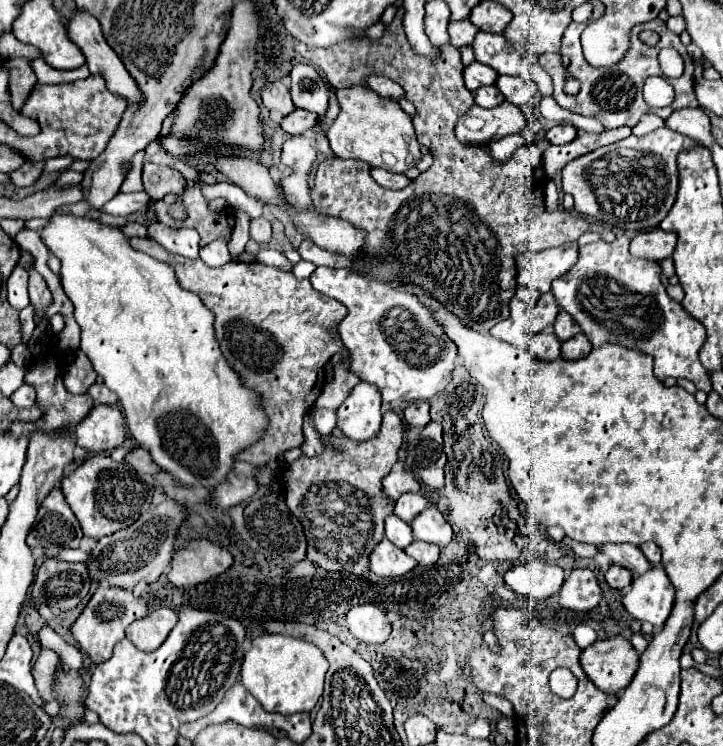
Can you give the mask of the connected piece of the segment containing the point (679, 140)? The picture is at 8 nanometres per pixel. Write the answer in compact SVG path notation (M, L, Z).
M662 126L648 136L628 136L620 142L602 146L592 154L584 154L568 162L562 170L562 188L574 196L576 212L592 218L602 218L612 228L648 230L660 226L670 212L676 190L678 170L676 158L682 150L694 148L698 142Z

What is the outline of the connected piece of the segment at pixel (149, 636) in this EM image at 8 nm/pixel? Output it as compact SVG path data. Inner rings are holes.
M158 608L126 628L126 638L144 652L154 652L176 626L178 616L170 608Z

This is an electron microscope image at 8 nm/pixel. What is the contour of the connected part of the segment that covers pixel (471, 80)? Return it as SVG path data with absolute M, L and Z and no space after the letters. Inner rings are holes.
M472 62L470 66L464 68L464 80L466 80L466 88L470 92L474 92L486 84L496 84L496 78L498 78L496 70L492 70L486 64L480 64L480 62Z

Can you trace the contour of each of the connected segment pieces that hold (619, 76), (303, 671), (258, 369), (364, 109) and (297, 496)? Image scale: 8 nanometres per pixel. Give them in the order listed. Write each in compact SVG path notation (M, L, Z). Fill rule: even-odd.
M652 20L652 22L646 22L646 24L640 24L640 26L634 26L632 28L632 34L630 34L630 48L628 48L628 54L624 54L624 58L620 62L616 62L616 66L606 66L606 68L596 68L596 66L588 66L588 62L584 62L584 54L582 54L582 46L580 46L580 34L584 30L584 24L570 24L568 30L564 32L564 38L562 38L562 48L558 54L542 54L540 56L540 64L542 68L550 74L552 82L554 82L554 94L552 98L566 110L572 110L572 112L578 112L582 116L590 116L590 118L596 118L600 120L606 128L618 128L618 126L634 126L640 116L644 112L654 112L658 116L662 116L664 120L678 108L694 108L698 106L698 100L696 100L696 94L694 94L694 60L692 56L686 52L686 46L680 42L678 34L670 32L666 28L666 22L662 20ZM640 30L656 30L660 34L660 42L656 46L646 46L640 38L638 38L638 32ZM664 46L672 46L680 52L680 56L684 58L686 62L686 68L684 68L684 74L680 78L666 78L674 90L676 90L676 98L670 106L666 108L652 108L644 102L642 98L642 86L644 86L644 80L648 76L664 76L660 66L658 66L658 52L664 48ZM562 56L568 56L570 58L570 66L564 66L562 64ZM566 78L576 78L580 82L580 92L576 96L568 96L564 92L564 84L566 84Z
M263 633L252 640L250 650L244 654L240 680L248 692L260 700L264 710L276 714L296 714L310 712L318 704L326 670L328 662L322 650L310 642L287 635Z
M130 238L130 246L134 250L150 254L156 260L172 264L180 286L198 294L204 306L208 306L208 310L214 314L214 330L230 366L246 380L250 388L258 390L266 398L264 408L266 408L266 414L270 416L270 428L254 446L240 452L236 460L246 460L256 466L264 466L270 460L276 460L278 456L282 456L286 450L300 448L304 444L302 418L324 388L324 382L326 382L324 368L336 352L344 350L344 344L340 342L340 336L338 336L338 322L348 314L348 308L316 292L310 280L298 280L292 272L276 270L276 266L264 266L258 262L250 262L250 264L228 262L222 268L210 268L202 260L190 260L178 254L170 254L152 238Z
M364 86L338 90L336 96L340 102L340 114L330 126L326 138L338 158L364 160L374 168L384 168L390 172L406 172L416 168L416 164L422 160L420 142L416 140L412 120L398 102L386 100Z
M388 410L384 414L384 422L376 438L366 440L366 442L354 442L350 438L328 436L328 440L334 446L338 446L340 452L326 450L314 458L302 456L290 468L284 470L282 474L284 498L286 498L290 512L304 526L306 540L308 540L306 560L310 560L316 568L322 568L326 572L348 572L356 578L362 578L368 572L368 554L372 554L372 550L384 538L384 520L394 510L394 502L384 494L382 478L398 462L398 450L404 440L404 422L394 410Z

